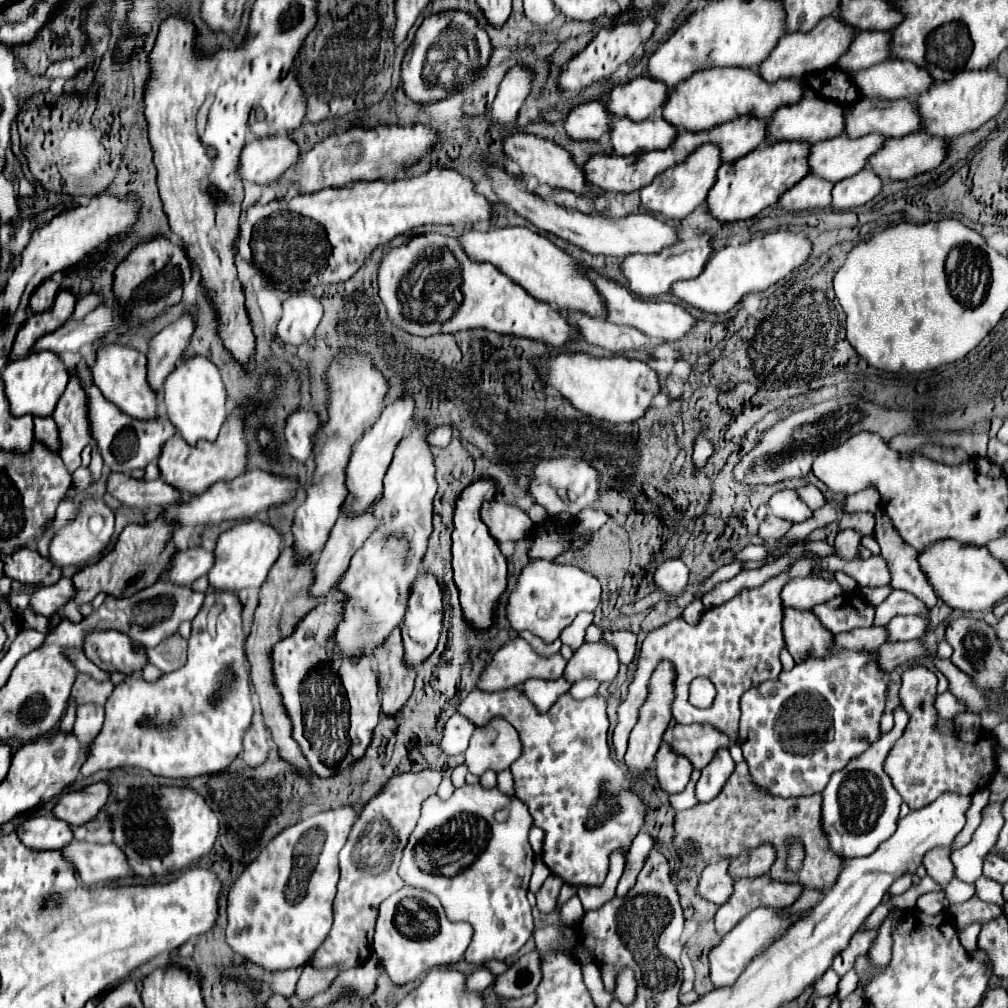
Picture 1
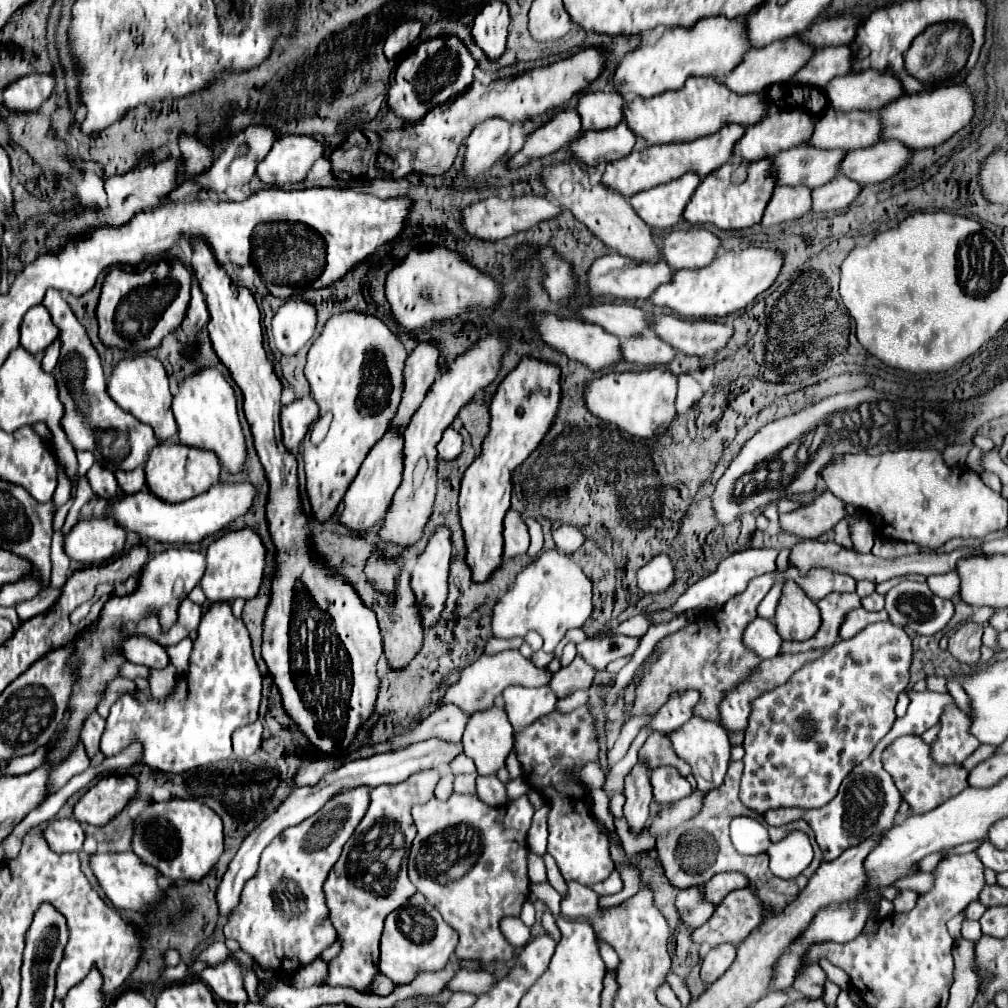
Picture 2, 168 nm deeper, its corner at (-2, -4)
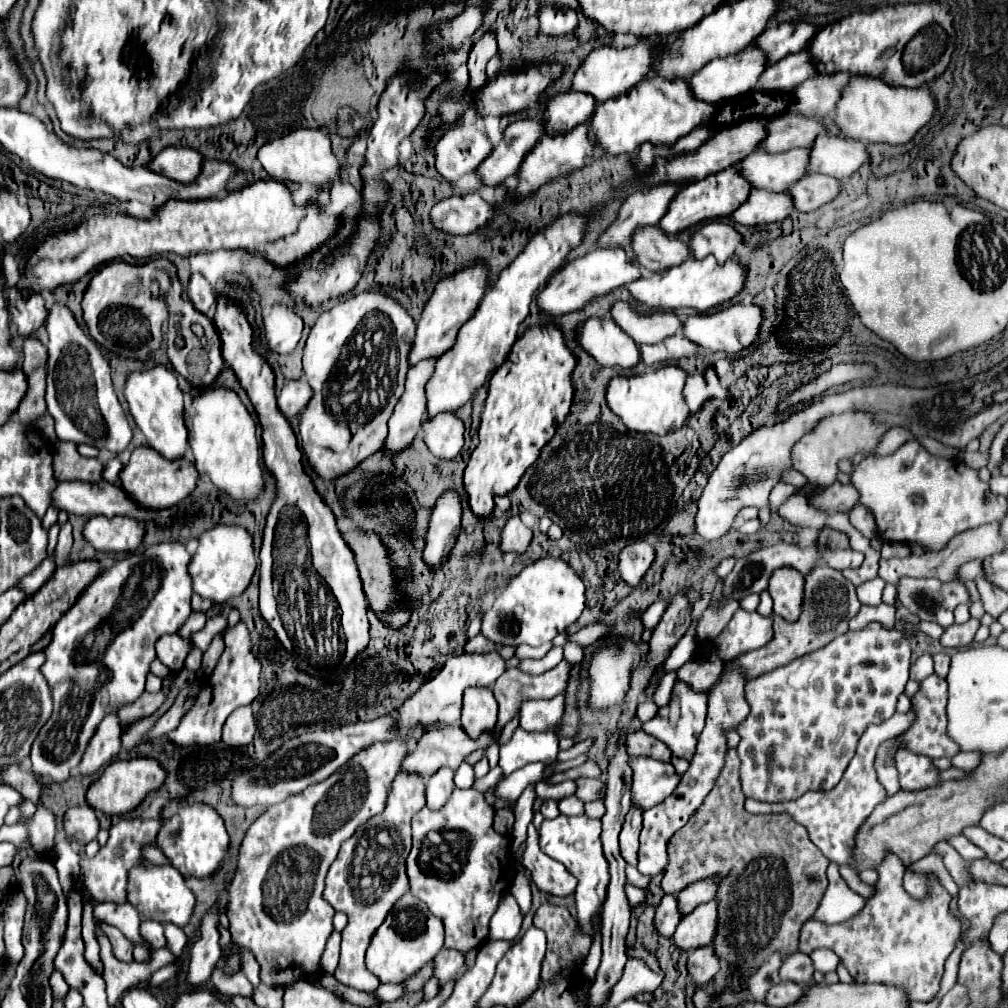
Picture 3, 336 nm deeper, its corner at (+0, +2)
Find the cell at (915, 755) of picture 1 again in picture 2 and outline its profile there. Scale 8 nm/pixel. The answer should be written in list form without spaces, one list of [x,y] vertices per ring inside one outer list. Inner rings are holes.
[[[902,736],[896,738],[882,754],[884,770],[892,776],[896,788],[900,790],[902,798],[910,804],[910,810],[914,814],[924,814],[938,804],[942,804],[946,798],[962,792],[968,786],[968,770],[962,764],[938,764],[932,760],[930,746],[920,736]]]

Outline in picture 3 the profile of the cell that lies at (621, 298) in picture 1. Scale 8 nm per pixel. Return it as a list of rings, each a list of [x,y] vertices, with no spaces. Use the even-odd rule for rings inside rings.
[[[732,304],[712,314],[694,314],[684,322],[684,336],[702,346],[708,352],[726,352],[738,354],[740,350],[752,346],[760,334],[760,326],[764,320],[764,310],[754,304]],[[744,324],[746,324],[746,342],[744,342]]]

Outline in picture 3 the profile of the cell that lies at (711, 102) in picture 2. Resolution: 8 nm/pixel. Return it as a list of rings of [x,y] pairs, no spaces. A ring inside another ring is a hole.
[[[650,76],[624,96],[606,100],[594,108],[592,118],[588,120],[590,138],[596,146],[602,148],[608,156],[632,154],[642,144],[650,142],[654,146],[672,146],[678,138],[692,132],[696,126],[712,120],[714,106],[702,100],[694,100],[686,80],[666,80],[660,76]]]

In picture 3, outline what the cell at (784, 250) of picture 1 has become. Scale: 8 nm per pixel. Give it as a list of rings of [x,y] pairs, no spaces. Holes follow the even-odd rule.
[[[706,256],[704,260],[686,260],[680,266],[666,268],[662,272],[646,272],[640,280],[628,284],[632,298],[654,310],[678,310],[678,308],[694,308],[698,312],[706,312],[730,298],[734,298],[744,286],[746,270],[740,264],[728,260],[724,266],[716,262],[714,256]]]

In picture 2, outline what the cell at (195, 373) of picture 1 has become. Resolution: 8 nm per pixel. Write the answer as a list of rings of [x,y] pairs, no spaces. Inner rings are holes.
[[[216,368],[196,370],[192,376],[184,378],[178,386],[178,394],[172,400],[172,412],[178,424],[178,438],[186,446],[196,446],[212,450],[218,454],[222,466],[230,472],[238,472],[246,458],[244,434],[238,422],[236,396],[232,386]]]

